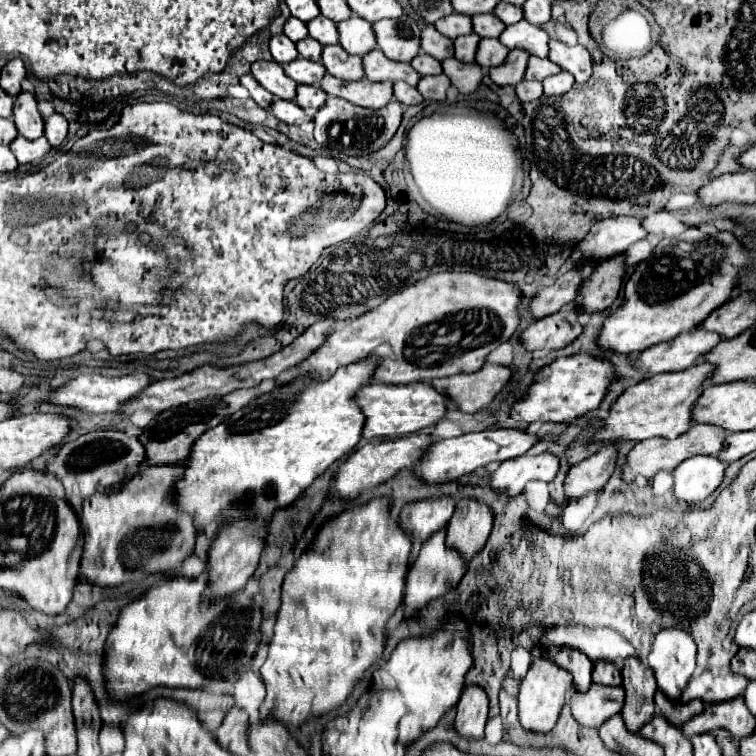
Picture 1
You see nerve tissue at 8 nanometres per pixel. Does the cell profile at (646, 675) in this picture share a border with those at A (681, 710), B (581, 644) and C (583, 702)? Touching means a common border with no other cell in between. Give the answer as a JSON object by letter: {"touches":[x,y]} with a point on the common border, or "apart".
{"A":{"touches":[654,701]},"B":{"touches":[628,657]},"C":{"touches":[624,697]}}

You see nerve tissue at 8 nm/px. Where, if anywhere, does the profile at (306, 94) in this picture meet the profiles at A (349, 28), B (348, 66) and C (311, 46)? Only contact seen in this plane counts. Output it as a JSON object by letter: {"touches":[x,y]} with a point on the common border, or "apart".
{"A":"apart","B":"apart","C":"apart"}

